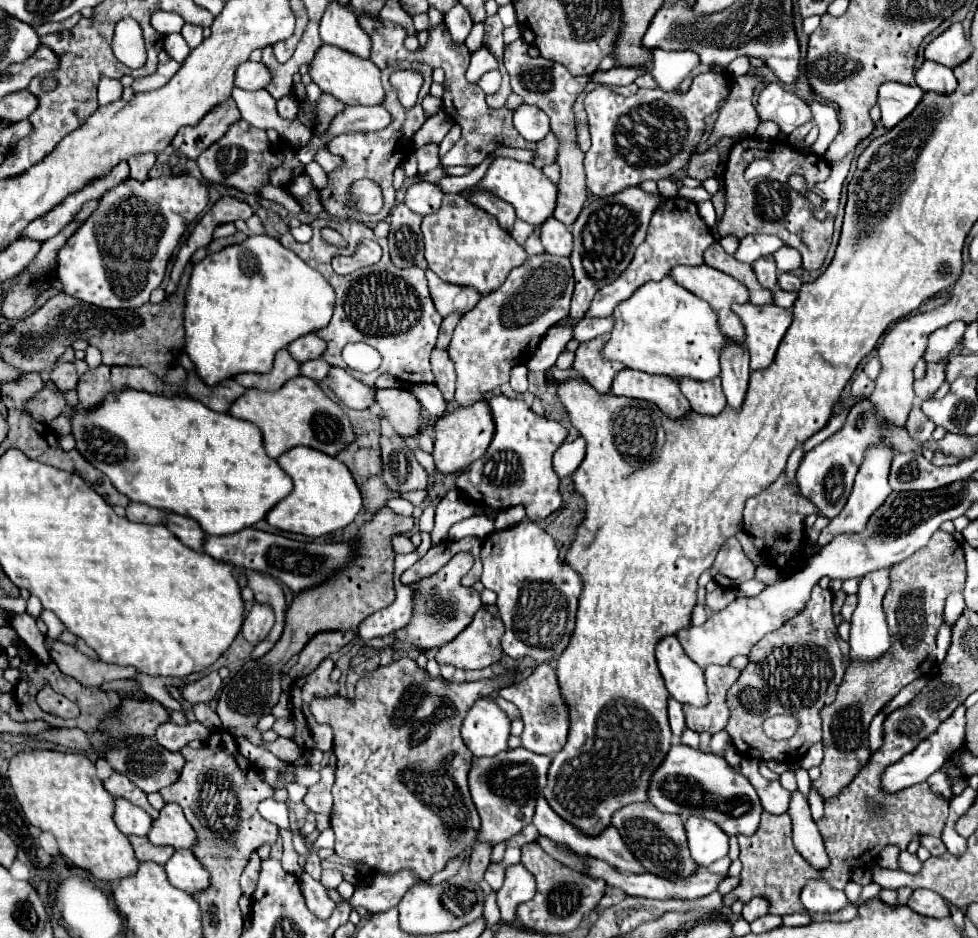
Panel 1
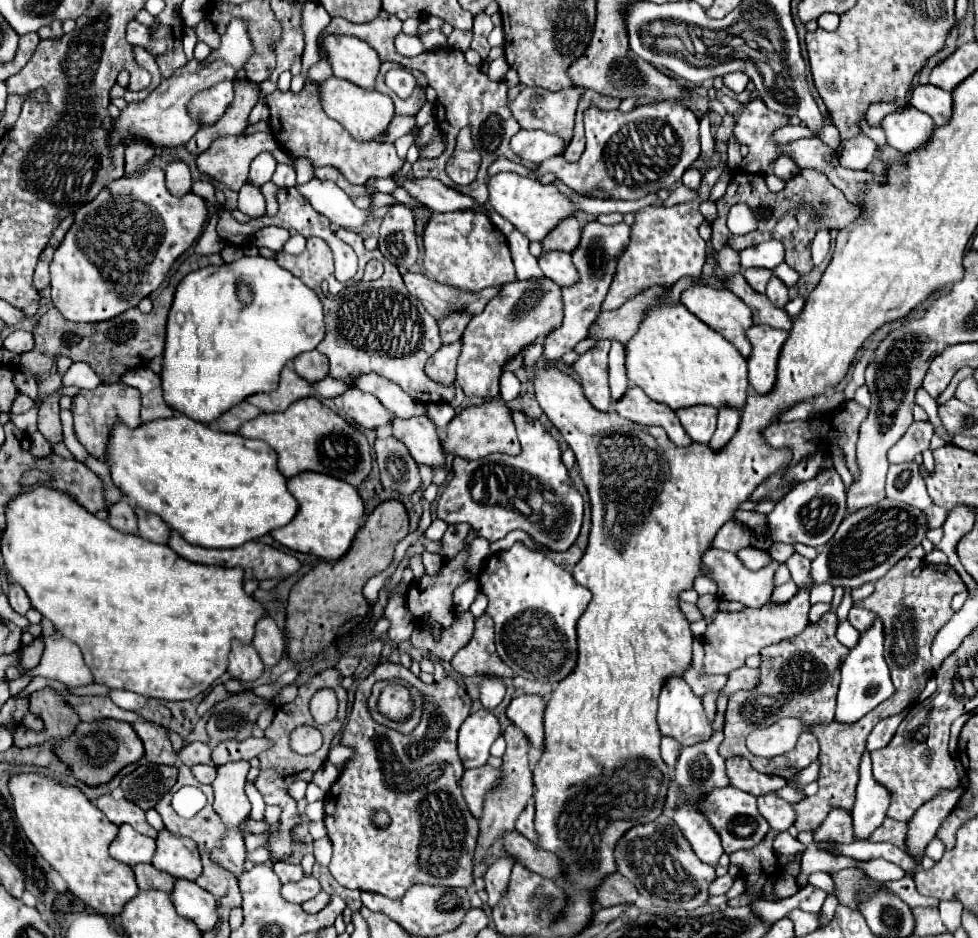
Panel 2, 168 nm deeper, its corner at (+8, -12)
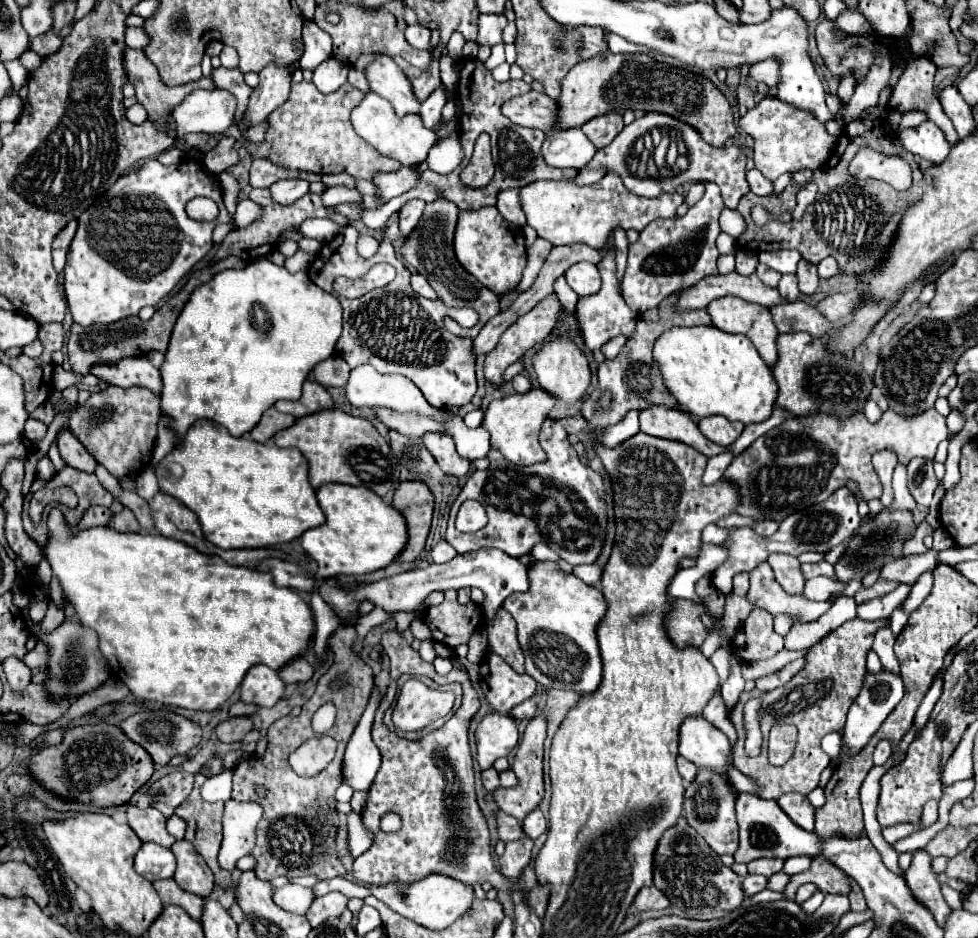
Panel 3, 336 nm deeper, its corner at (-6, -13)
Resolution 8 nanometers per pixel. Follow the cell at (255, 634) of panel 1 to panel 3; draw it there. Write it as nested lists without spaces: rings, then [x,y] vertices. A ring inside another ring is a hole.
[[[255,665],[247,671],[241,683],[241,701],[261,707],[273,707],[285,693],[285,683],[265,665]]]

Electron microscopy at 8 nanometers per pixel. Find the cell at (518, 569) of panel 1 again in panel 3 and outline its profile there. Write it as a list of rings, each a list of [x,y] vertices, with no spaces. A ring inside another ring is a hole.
[[[551,561],[533,563],[529,567],[529,577],[531,589],[513,593],[503,603],[517,621],[527,675],[545,689],[571,689],[583,695],[595,693],[601,683],[597,625],[607,611],[603,593],[573,575],[557,571]]]

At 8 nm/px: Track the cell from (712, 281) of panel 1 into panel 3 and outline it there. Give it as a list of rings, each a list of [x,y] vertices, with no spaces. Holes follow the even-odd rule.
[[[725,295],[711,301],[711,305],[707,305],[707,311],[715,327],[727,333],[747,335],[755,343],[763,361],[769,367],[775,365],[777,361],[775,341],[777,341],[779,331],[767,307],[757,305],[757,303],[747,303],[733,295]]]

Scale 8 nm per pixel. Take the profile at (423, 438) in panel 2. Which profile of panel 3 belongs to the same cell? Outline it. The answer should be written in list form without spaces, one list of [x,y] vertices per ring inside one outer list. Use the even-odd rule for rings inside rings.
[[[427,433],[423,437],[423,443],[425,447],[431,451],[431,455],[435,457],[435,461],[439,463],[441,471],[445,475],[451,475],[451,477],[463,477],[469,473],[469,467],[471,463],[463,457],[459,457],[457,449],[455,449],[455,443],[449,435],[441,435],[441,433]]]

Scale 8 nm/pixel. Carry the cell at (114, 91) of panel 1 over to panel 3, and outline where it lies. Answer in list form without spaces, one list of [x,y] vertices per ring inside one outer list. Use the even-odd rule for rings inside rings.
[[[135,103],[133,107],[129,107],[129,109],[125,111],[125,117],[127,117],[131,123],[143,123],[143,121],[147,121],[147,111],[145,111],[139,103]]]

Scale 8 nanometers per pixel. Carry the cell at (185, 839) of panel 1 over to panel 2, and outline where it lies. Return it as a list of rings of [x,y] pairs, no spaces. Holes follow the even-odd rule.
[[[163,828],[157,836],[153,866],[171,874],[173,878],[197,880],[197,876],[201,874],[201,856],[197,852],[197,844]]]

